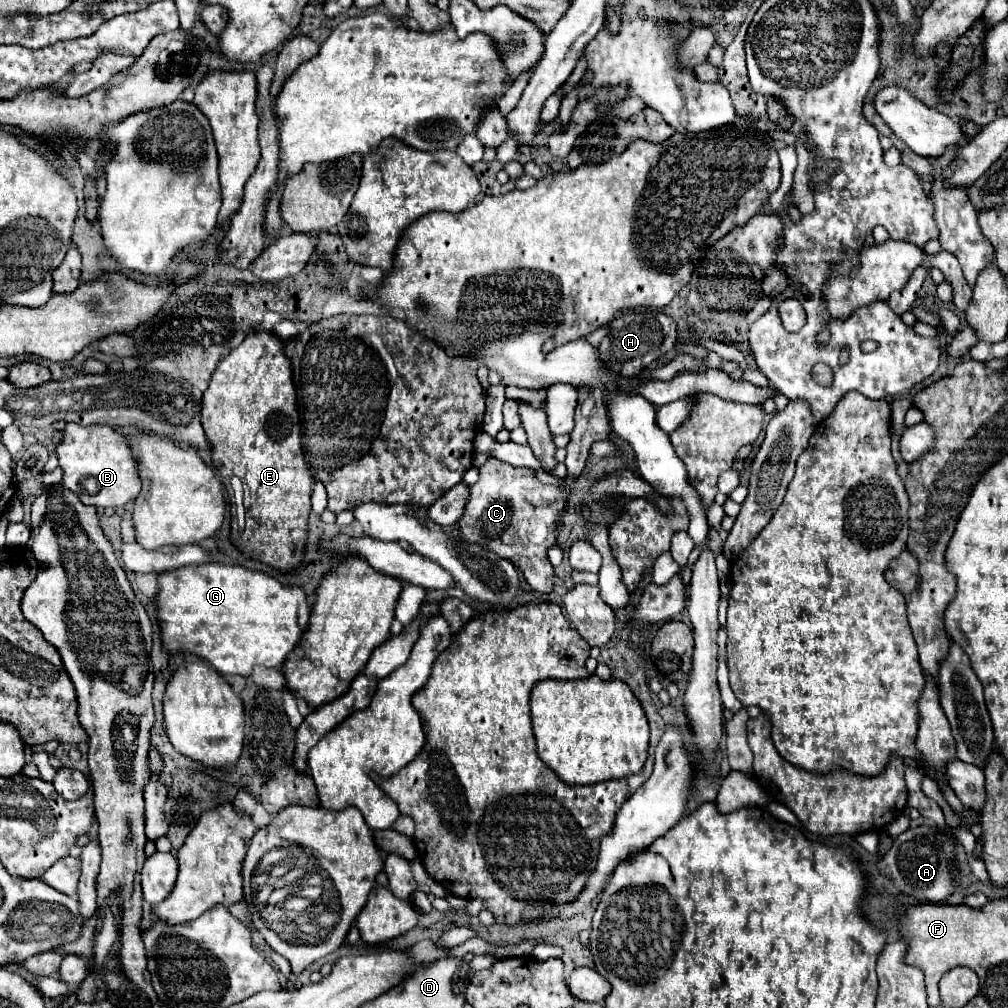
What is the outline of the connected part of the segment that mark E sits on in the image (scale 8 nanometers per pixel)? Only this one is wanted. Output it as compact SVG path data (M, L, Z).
M249 332L245 340L219 362L209 388L203 392L201 422L213 448L213 464L219 468L223 478L239 476L243 482L247 524L243 532L237 532L235 524L231 526L233 544L237 544L247 556L277 566L283 572L293 570L301 562L301 552L307 542L307 518L311 512L311 490L315 478L309 474L303 460L293 368L285 356L285 344L279 336L271 332Z

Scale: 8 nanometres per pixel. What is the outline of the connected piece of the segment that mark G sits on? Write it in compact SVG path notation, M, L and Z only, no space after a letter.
M205 564L183 566L159 574L161 590L157 594L159 622L163 644L169 652L189 652L207 660L223 676L239 674L251 676L255 666L281 670L287 656L299 646L311 616L311 604L301 586L283 586L279 580L265 572L249 570L237 564Z

